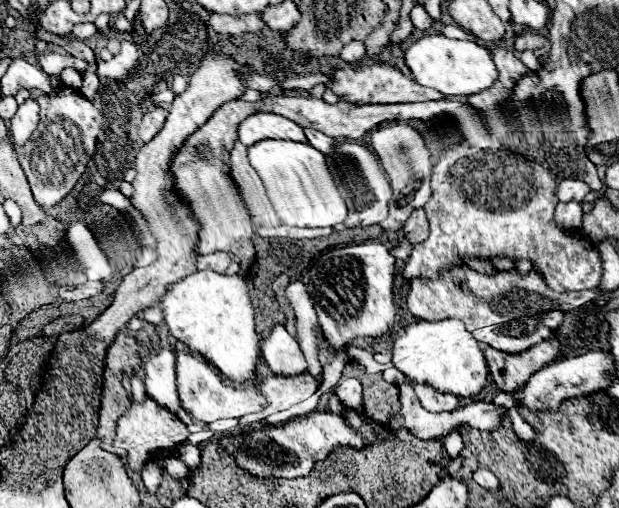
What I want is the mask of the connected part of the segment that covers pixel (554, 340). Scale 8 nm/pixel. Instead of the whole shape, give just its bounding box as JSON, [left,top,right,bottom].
[484,334,566,392]

